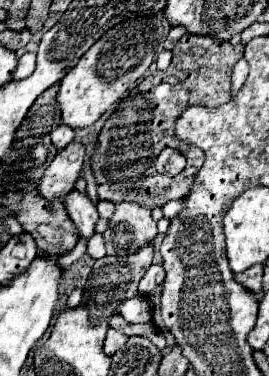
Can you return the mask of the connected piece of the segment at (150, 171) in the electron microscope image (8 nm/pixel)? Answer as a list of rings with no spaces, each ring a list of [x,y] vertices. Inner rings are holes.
[[[185,34],[173,48],[173,60],[167,70],[155,70],[145,76],[131,92],[119,102],[115,112],[107,118],[99,132],[91,168],[97,182],[99,200],[109,202],[139,202],[145,208],[161,208],[169,200],[185,198],[197,170],[203,164],[203,152],[189,148],[185,152],[187,166],[175,178],[165,178],[155,170],[155,160],[163,148],[169,146],[169,126],[175,124],[179,112],[189,104],[221,106],[231,98],[231,70],[243,56],[243,44],[231,46],[229,42]]]

